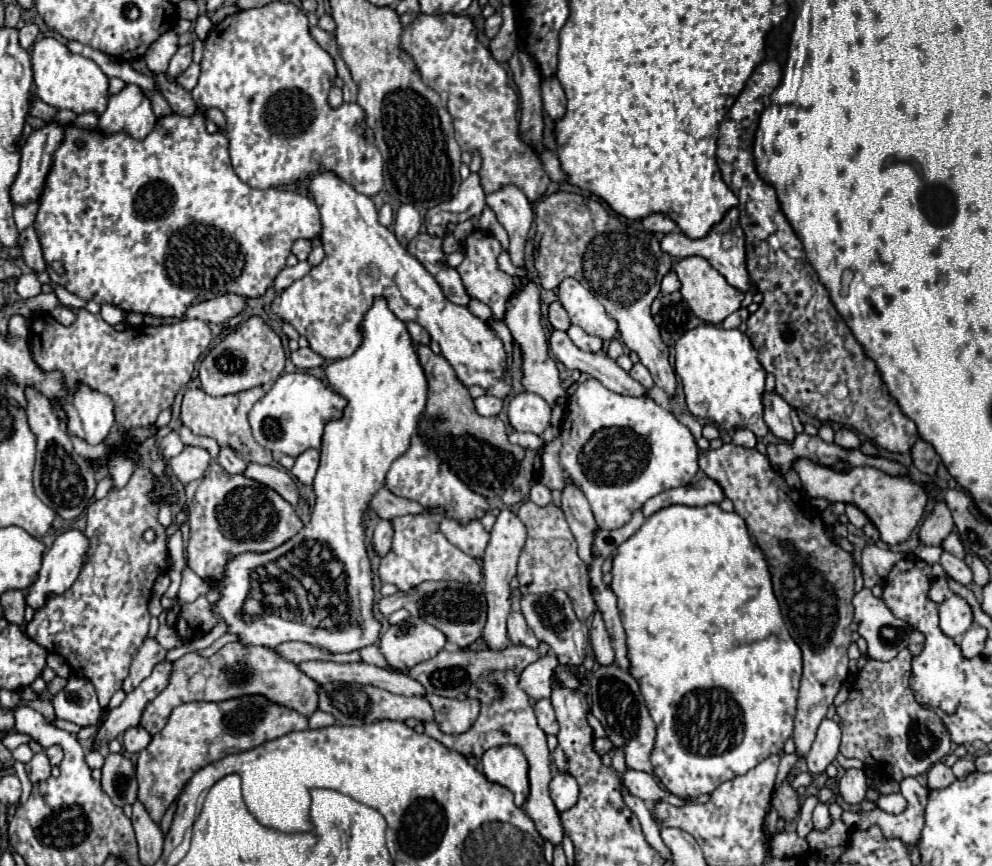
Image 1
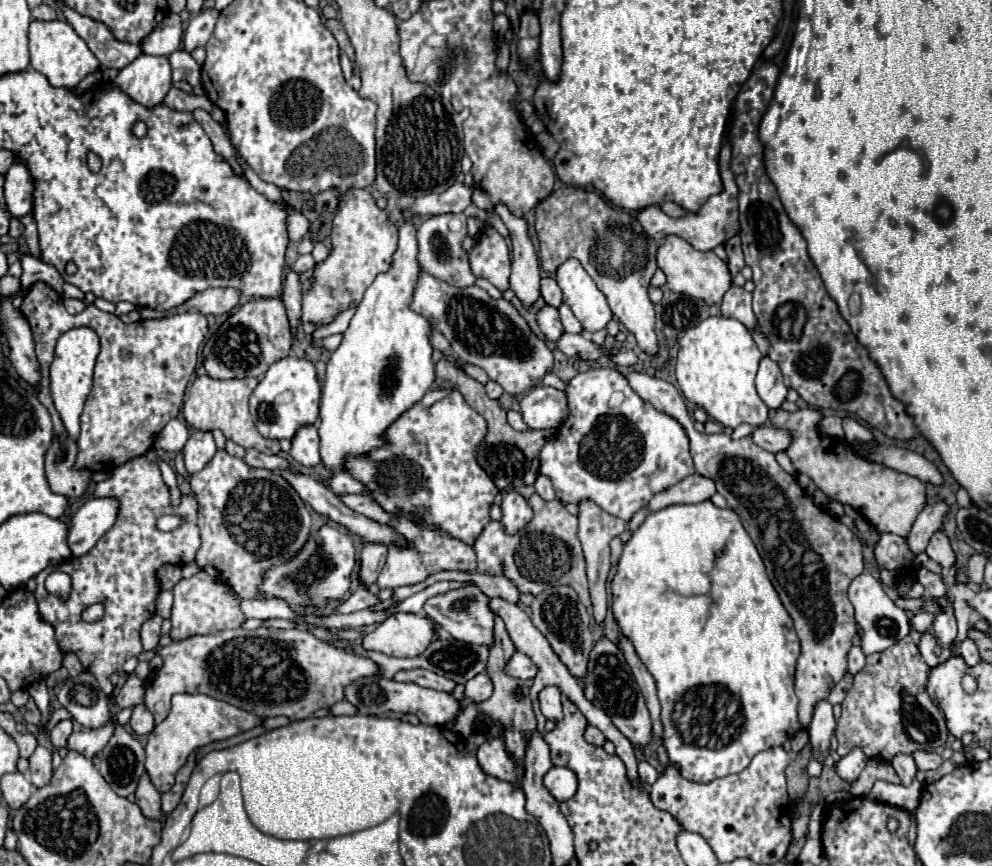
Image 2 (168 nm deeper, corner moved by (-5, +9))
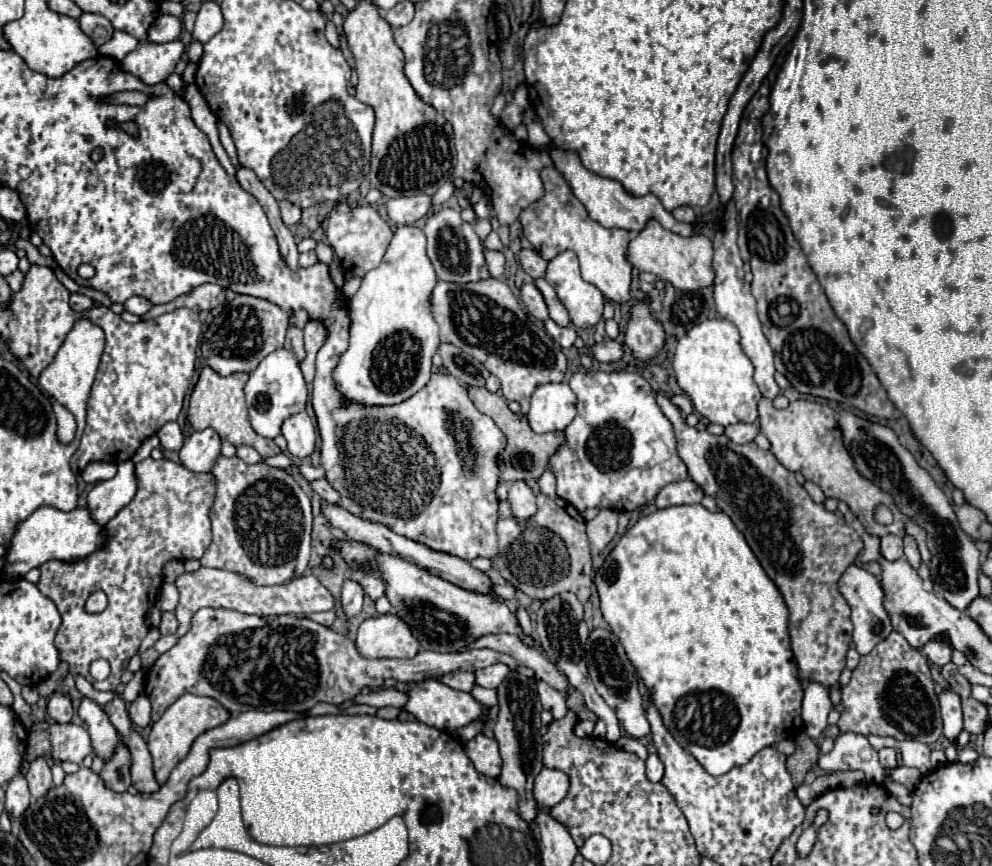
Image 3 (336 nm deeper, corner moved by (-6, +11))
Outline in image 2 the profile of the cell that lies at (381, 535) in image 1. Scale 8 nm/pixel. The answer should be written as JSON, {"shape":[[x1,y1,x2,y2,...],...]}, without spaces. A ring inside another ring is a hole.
{"shape":[[366,543,362,549,362,565,360,565,360,579,364,581,364,585,372,585,378,579,380,569,386,563,386,555,388,555,388,547,384,543]]}

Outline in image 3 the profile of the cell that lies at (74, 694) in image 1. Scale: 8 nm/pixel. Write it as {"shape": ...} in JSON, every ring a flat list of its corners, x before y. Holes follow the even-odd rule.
{"shape":[[87,697,81,699,79,717,87,723,93,753,105,761,105,757,109,757,109,753,113,753,113,749,117,747,119,735,117,735,115,727,107,719,105,711,93,699,87,699]]}

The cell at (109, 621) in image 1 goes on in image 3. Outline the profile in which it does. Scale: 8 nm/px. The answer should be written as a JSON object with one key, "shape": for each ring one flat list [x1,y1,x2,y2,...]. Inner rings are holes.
{"shape":[[143,459,135,465,135,475,139,479,139,489,129,505,125,505,111,521,109,521,109,539,107,545,95,553,91,553,85,559,79,561,47,561,39,567,41,579,37,583,39,591,47,595,59,609,63,623,55,637,55,647,59,651,59,657,69,663,71,675,85,677,97,691,117,691,121,685,121,673,125,661,137,653,141,639,147,635,149,627,145,623,147,611,155,605,157,591,161,589,161,577,163,577,163,565,171,559,187,561,187,559,199,559,207,551,211,543,211,521,209,511,215,497,215,477,211,473,193,473,181,463,169,461,169,459],[103,589,109,597,109,607,103,613,87,613,85,601,93,591],[95,659,107,659,111,665,111,675,105,681,95,681,89,675,89,665]]}

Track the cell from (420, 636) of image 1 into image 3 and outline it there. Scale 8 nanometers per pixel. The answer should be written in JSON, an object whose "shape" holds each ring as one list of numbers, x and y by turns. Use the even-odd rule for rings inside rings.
{"shape":[[377,615,359,625,357,651,367,659,415,657,419,641,397,615]]}

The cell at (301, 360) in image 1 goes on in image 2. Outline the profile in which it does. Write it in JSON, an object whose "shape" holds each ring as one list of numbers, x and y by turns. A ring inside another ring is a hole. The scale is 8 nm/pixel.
{"shape":[[332,335,332,337,326,337,326,339,312,339,310,345,316,347,316,349,322,349,322,351,336,351,338,345,342,341,342,335]]}

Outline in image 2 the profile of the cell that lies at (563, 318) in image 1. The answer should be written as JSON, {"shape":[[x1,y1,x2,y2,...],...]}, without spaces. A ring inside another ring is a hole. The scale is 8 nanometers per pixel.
{"shape":[[544,277,542,279,542,297,544,297,544,301,548,305,552,305,556,309,560,307,562,295,560,295,560,287,558,287,558,283,554,279,550,279,550,277]]}

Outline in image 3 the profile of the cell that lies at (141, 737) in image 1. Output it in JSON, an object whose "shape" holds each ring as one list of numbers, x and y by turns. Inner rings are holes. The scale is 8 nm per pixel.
{"shape":[[141,693,129,705,129,717,131,717,133,725,137,725,137,727,145,727,151,723,151,703,149,703,149,697,145,693]]}

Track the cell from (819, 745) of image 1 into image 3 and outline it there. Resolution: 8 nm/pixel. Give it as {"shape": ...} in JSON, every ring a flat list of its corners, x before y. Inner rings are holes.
{"shape":[[809,681,805,687,803,695,803,725,805,733,811,739,819,739,823,729,827,727,827,715,831,711,831,701,829,701,829,691,821,683]]}

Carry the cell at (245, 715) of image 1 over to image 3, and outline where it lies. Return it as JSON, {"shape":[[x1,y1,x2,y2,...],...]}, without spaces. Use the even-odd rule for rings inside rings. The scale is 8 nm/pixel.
{"shape":[[181,695,163,715,159,721,153,723,151,733,147,737,149,753,153,757,153,773,159,785,163,785,169,779,169,773,175,769,175,765,189,753,193,741,205,733,207,729,219,727,229,719,229,713,225,707,221,707,219,701,211,697,199,697,199,695]]}

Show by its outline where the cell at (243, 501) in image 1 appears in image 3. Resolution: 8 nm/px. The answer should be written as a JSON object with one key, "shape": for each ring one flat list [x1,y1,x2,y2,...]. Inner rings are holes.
{"shape":[[219,457,211,473,217,479,217,495,211,509,213,541,201,565,215,569,229,569,247,575,257,585,281,585,291,577,301,577,311,553,311,501,295,479,285,471,265,463,247,465,239,457]]}

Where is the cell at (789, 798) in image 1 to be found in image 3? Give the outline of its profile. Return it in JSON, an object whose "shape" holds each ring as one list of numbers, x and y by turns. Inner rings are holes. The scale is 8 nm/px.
{"shape":[[801,733,797,739,797,749,793,755,787,757,787,771,793,777,795,785,801,785,805,779,805,773,815,765,819,759,819,747,813,739,809,739,805,733]]}

